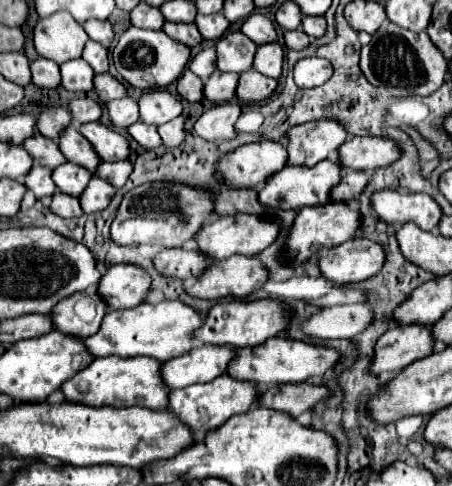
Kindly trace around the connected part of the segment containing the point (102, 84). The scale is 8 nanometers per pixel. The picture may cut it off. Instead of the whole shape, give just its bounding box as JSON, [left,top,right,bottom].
[95,74,127,102]

